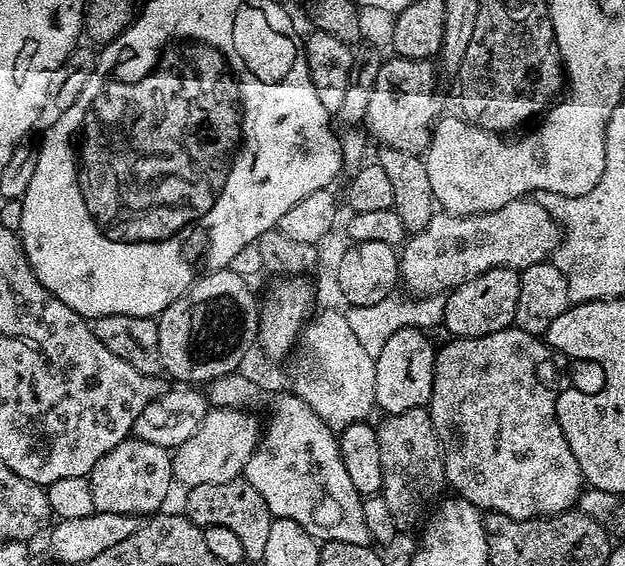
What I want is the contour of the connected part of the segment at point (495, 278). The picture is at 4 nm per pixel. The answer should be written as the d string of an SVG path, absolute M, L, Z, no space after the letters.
M490 268L479 276L465 280L445 297L444 324L454 338L483 336L511 327L516 318L516 302L520 302L520 275L512 268Z

